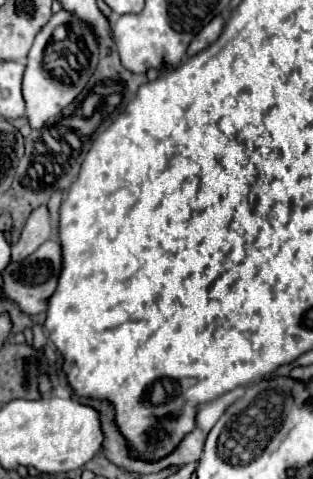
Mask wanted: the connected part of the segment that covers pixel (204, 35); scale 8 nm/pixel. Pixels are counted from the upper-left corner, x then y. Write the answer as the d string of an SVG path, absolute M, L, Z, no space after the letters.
M215 16L215 18L213 18L213 20L211 20L211 22L197 34L197 38L193 38L193 42L189 44L187 54L193 56L193 54L205 50L209 44L213 44L213 42L219 38L219 34L221 34L223 24L225 24L225 20L223 20L221 16Z

